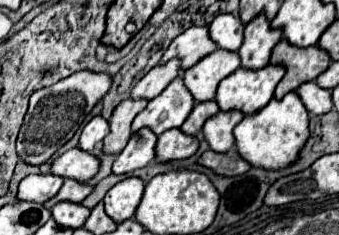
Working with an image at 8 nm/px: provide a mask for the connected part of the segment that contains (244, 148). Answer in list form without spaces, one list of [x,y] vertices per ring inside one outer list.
[[[295,92],[285,94],[283,100],[271,100],[263,110],[253,116],[245,116],[233,130],[235,150],[253,168],[283,170],[297,162],[309,136],[309,112]]]

